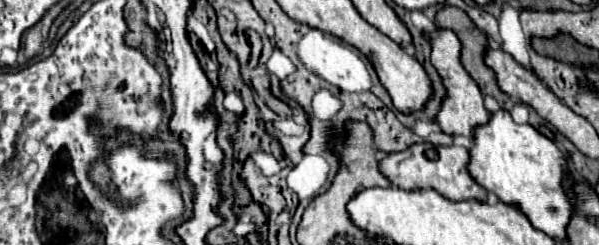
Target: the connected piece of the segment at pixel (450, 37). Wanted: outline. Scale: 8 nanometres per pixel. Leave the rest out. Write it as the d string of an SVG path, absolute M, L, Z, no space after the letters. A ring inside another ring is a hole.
M437 27L433 31L427 31L425 37L431 43L431 65L437 69L437 73L439 73L445 89L447 89L447 95L441 101L441 109L439 109L435 121L439 123L441 131L445 131L449 135L471 137L471 131L473 131L475 125L481 125L481 123L489 121L489 113L483 107L483 95L481 95L477 83L471 79L471 75L463 69L463 65L459 61L461 43L459 43L459 39L453 31L447 31L447 29L441 29L441 27Z

